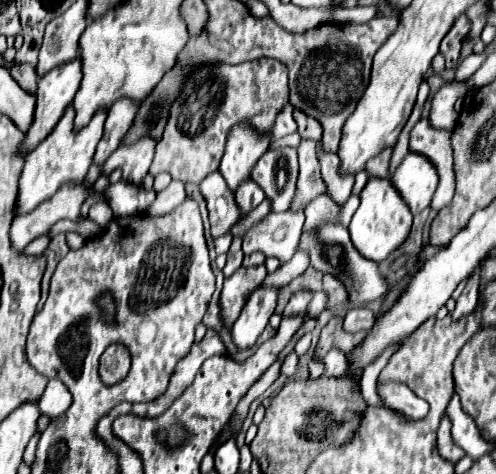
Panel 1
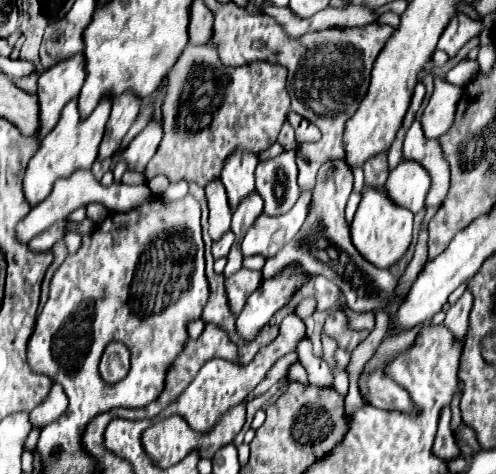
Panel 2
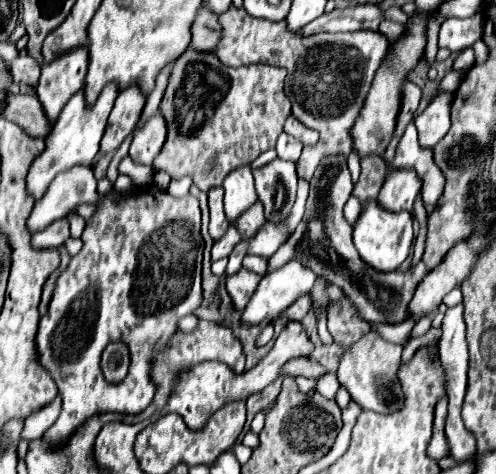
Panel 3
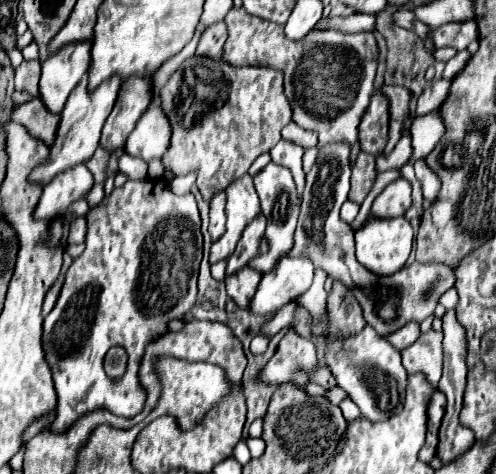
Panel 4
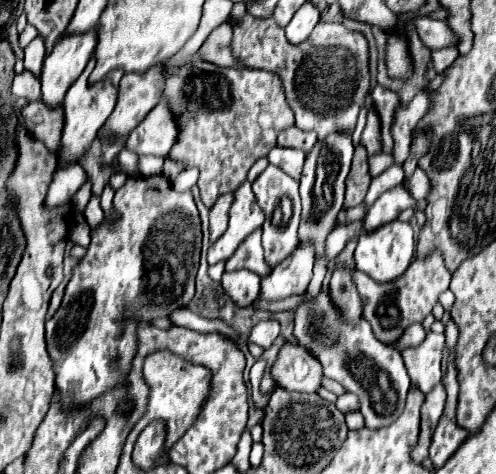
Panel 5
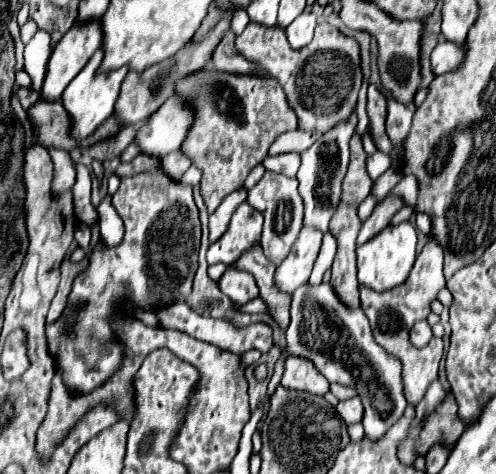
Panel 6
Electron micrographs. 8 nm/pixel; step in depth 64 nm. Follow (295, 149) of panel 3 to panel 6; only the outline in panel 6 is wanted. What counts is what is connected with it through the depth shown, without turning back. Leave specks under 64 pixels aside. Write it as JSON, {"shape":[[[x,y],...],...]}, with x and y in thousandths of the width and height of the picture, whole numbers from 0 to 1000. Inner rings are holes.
{"shape":[[[577,321],[577,325],[556,325],[556,329],[536,329],[528,346],[536,359],[565,363],[577,371],[597,371],[597,363],[605,354],[605,325]]]}

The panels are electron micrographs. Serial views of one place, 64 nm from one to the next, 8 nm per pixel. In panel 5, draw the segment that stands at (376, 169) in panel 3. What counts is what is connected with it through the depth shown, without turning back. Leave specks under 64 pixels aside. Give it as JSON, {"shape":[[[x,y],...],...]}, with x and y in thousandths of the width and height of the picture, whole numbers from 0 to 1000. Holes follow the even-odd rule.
{"shape":[[[718,308],[714,338],[710,338],[710,359],[702,367],[702,397],[698,397],[698,422],[694,435],[722,435],[730,430],[742,392],[746,392],[746,363],[742,363],[742,325],[730,308]]]}

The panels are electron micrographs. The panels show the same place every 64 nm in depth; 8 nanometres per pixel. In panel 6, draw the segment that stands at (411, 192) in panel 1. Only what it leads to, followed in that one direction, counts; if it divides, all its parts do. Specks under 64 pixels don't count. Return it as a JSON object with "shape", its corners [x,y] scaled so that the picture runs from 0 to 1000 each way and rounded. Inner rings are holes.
{"shape":[[[782,409],[774,422],[766,422],[754,439],[754,447],[746,451],[746,460],[738,468],[730,468],[730,485],[722,494],[722,515],[734,515],[738,506],[746,506],[754,494],[762,494],[766,485],[774,485],[790,456],[815,435],[815,422],[806,414]]]}

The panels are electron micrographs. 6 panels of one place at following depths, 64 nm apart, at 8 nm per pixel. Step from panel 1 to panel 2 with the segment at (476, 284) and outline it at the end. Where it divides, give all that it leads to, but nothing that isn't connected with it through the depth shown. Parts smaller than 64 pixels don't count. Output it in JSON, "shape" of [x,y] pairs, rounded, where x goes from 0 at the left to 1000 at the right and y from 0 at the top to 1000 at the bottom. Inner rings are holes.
{"shape":[[[940,612],[940,616],[927,624],[927,633],[923,633],[919,641],[911,641],[911,650],[899,658],[895,679],[899,679],[899,688],[903,688],[923,713],[931,713],[931,709],[940,705],[940,696],[944,696],[944,667],[948,667],[952,641],[956,641],[956,637],[952,637],[952,616]]]}

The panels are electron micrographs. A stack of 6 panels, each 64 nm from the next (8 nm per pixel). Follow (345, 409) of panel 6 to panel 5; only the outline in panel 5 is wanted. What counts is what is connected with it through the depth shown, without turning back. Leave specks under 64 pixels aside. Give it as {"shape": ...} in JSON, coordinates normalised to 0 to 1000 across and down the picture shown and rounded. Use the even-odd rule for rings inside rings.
{"shape":[[[690,831],[681,844],[677,844],[677,857],[690,865],[690,869],[702,869],[702,865],[718,865],[722,861],[722,844],[718,844],[718,835],[710,835],[710,831]]]}

